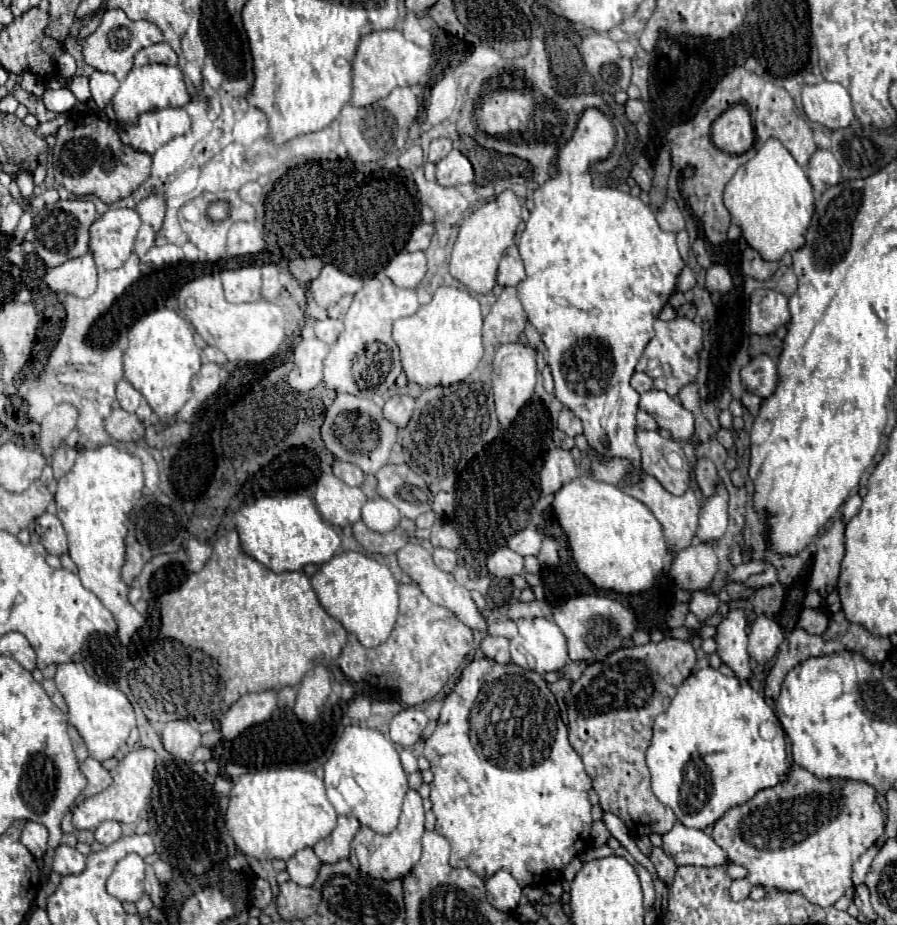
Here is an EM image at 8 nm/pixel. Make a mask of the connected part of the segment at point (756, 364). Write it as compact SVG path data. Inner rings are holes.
M761 354L757 358L753 358L743 370L741 370L741 378L743 378L743 386L761 396L767 398L777 382L777 366L775 360L771 360L769 356Z

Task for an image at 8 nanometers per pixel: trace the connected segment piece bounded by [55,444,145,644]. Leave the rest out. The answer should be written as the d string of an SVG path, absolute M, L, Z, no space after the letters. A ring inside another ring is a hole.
M115 444L81 450L71 472L57 482L55 504L57 518L61 520L67 538L69 554L77 564L79 578L87 590L97 594L103 604L115 614L119 638L123 644L145 624L145 618L127 602L129 588L121 582L119 570L125 560L125 534L127 514L143 490L143 462Z

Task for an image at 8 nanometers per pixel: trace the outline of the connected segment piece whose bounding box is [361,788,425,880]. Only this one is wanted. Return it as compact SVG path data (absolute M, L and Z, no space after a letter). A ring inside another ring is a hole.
M409 788L405 794L405 802L403 802L403 812L399 818L397 828L387 834L375 834L371 846L367 848L367 858L361 860L361 868L369 874L375 876L379 880L391 880L391 878L403 878L419 860L421 856L421 836L423 836L423 822L425 822L425 810L423 810L423 798L417 790Z

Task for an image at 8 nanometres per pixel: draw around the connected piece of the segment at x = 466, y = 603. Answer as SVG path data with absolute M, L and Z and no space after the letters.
M409 542L405 544L399 552L397 552L397 562L401 566L401 570L405 574L409 574L409 578L421 588L421 592L435 604L441 604L445 608L449 608L451 612L455 612L455 616L459 616L459 620L463 620L469 628L479 628L479 630L487 630L487 622L483 616L477 614L477 606L471 598L471 594L461 586L457 584L457 580L453 578L453 574L449 572L443 572L441 568L435 566L433 558L431 558L431 552L427 552L421 544L415 544L415 542Z

